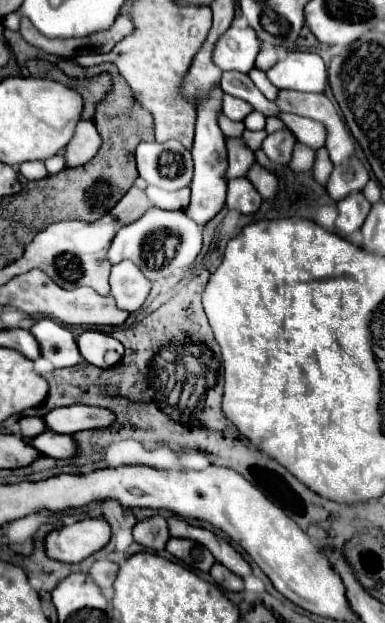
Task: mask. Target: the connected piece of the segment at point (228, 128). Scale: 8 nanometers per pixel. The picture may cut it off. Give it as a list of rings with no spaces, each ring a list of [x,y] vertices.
[[[223,114],[219,116],[219,128],[221,128],[221,132],[225,134],[225,138],[231,138],[231,136],[241,136],[243,134],[243,130],[245,130],[245,124],[241,124],[241,122],[231,122],[229,118],[225,118]]]

